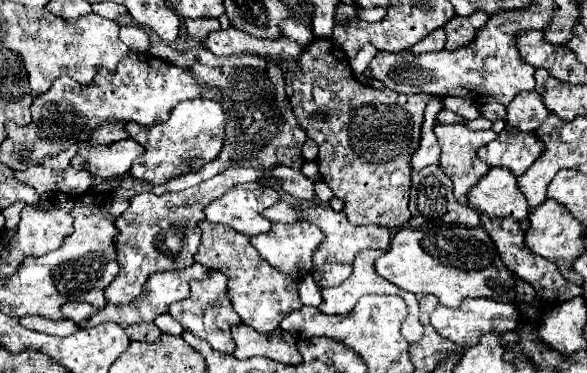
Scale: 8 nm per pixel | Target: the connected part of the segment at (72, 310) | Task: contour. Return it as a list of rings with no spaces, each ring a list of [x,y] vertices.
[[[73,302],[73,304],[65,304],[61,310],[63,310],[63,314],[65,314],[69,320],[73,320],[75,324],[79,324],[79,322],[83,322],[85,318],[89,318],[91,314],[95,314],[95,308],[93,308],[93,306],[77,304],[77,302]]]

